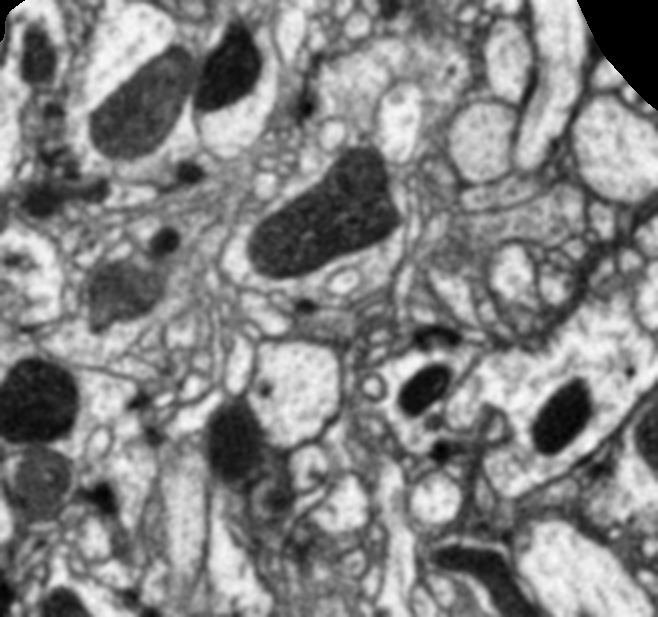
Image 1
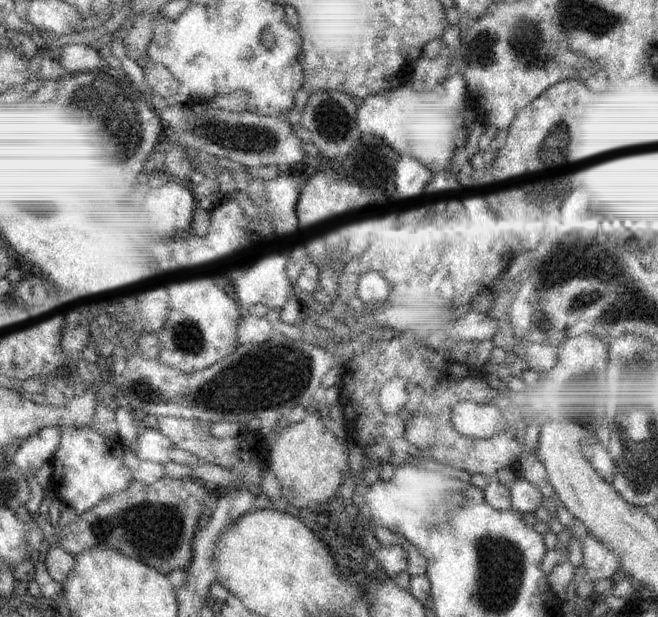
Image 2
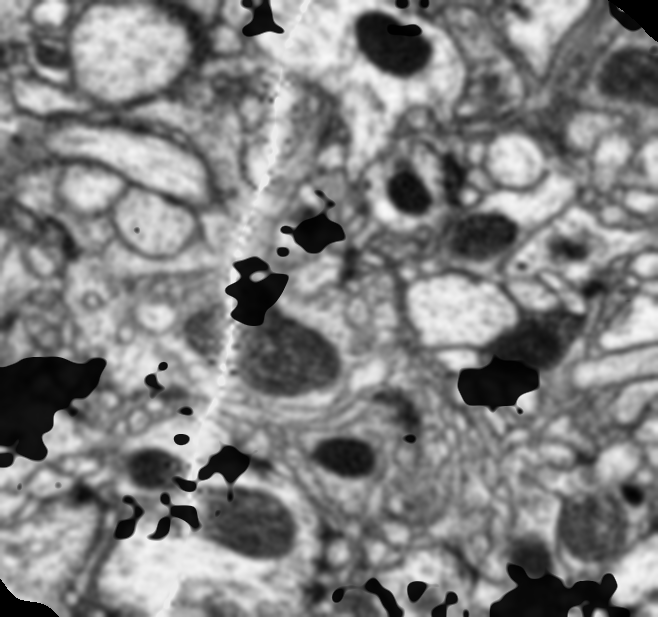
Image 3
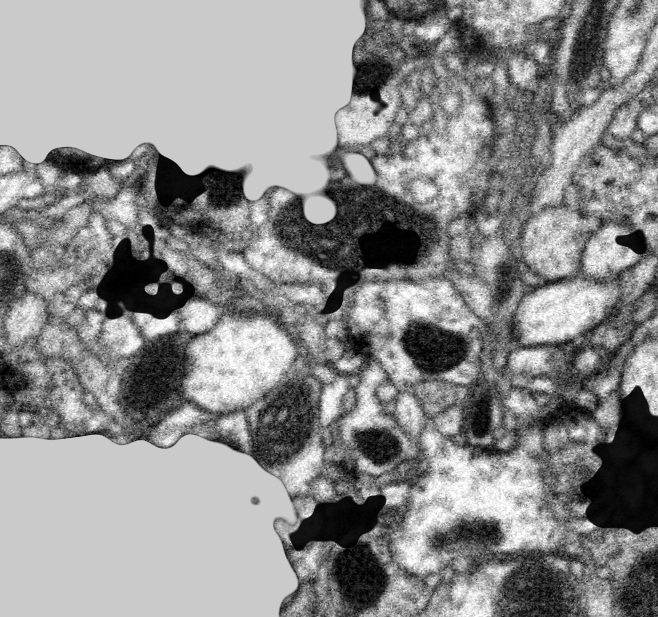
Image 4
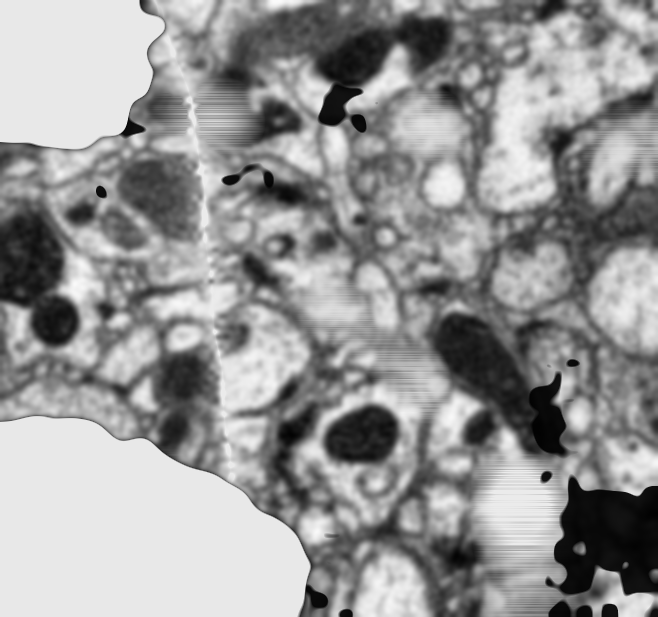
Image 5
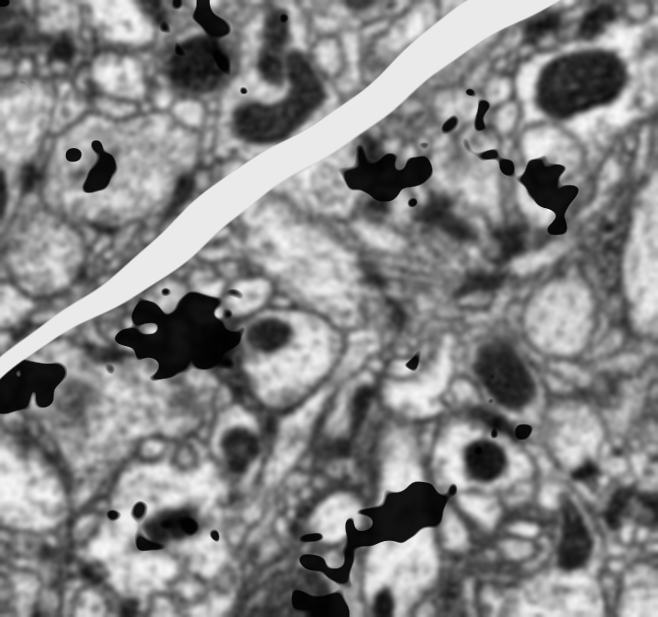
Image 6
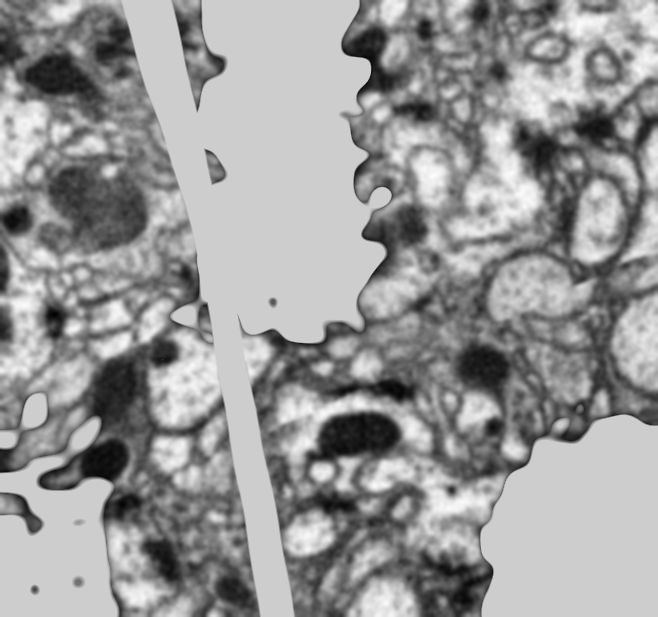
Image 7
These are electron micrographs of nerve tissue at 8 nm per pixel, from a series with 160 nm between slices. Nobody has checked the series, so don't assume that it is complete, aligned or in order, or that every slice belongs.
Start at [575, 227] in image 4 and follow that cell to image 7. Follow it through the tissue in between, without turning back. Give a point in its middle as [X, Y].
[533, 290]

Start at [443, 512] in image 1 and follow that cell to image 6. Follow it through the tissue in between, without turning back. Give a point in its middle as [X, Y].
[337, 517]

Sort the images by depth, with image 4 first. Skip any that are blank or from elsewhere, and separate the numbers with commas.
4, 3, 1, 7, 5, 2, 6

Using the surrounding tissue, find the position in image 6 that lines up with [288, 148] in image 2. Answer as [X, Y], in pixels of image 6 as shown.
[237, 433]

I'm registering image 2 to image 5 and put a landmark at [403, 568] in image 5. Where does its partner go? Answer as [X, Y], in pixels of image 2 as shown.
[89, 260]

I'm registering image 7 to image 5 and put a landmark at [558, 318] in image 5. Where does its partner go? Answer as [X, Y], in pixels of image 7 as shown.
[574, 334]

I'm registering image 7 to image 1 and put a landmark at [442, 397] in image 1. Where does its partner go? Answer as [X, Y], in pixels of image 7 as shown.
[366, 450]

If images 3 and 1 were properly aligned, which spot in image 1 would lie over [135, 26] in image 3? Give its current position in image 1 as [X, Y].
[654, 182]

